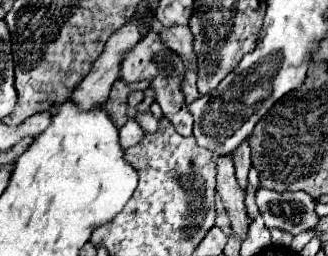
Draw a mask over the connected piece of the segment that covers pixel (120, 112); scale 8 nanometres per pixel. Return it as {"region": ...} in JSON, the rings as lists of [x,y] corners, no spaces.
{"region":[[[117,79],[113,83],[113,89],[111,89],[111,95],[109,95],[109,101],[105,105],[105,111],[109,113],[109,117],[113,119],[113,123],[117,127],[123,127],[127,123],[127,95],[131,91],[137,91],[137,89],[145,89],[149,85],[143,85],[143,83],[123,83],[121,79]]]}

